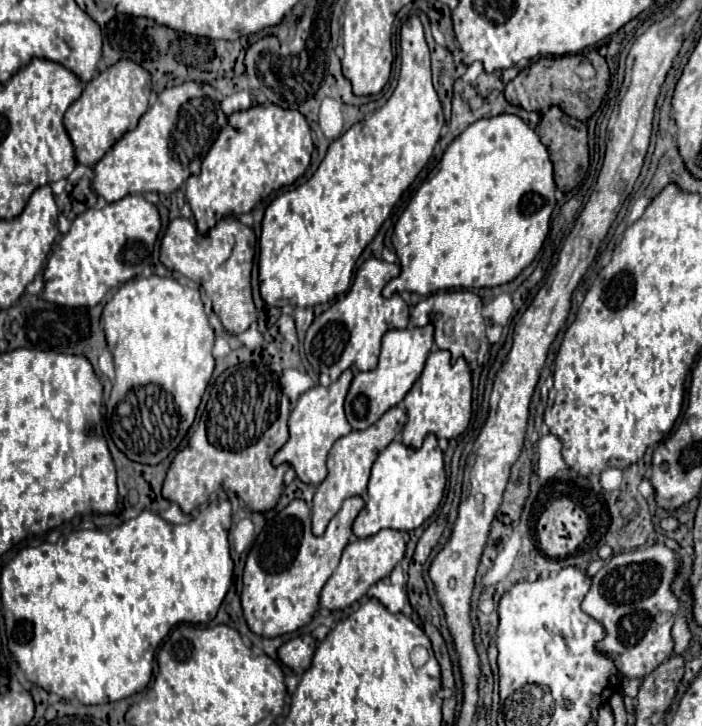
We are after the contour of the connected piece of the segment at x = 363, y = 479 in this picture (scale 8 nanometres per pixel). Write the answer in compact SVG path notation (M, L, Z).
M396 405L388 409L372 427L364 431L352 431L334 443L328 455L328 477L318 485L314 493L314 507L312 507L312 533L314 535L322 535L326 531L330 519L342 507L344 499L366 495L366 485L370 479L372 463L376 461L378 453L386 449L398 437L398 433L404 429L404 423L406 423L406 409Z

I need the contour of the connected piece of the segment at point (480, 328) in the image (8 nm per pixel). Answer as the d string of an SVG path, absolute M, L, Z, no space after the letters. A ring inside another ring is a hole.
M464 289L440 291L436 295L422 299L414 307L414 311L410 315L410 323L416 327L424 327L426 323L432 323L436 347L450 351L452 361L456 361L458 357L464 357L468 363L476 361L480 367L484 367L488 363L492 343L486 337L486 321L482 317L482 301L472 291L464 291Z

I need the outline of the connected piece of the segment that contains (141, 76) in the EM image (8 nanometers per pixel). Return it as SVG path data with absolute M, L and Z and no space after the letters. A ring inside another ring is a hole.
M122 59L104 73L98 73L64 115L64 127L74 143L76 161L86 167L94 167L112 149L112 143L124 135L124 131L132 131L132 127L136 127L140 115L148 109L148 97L150 75L128 59Z

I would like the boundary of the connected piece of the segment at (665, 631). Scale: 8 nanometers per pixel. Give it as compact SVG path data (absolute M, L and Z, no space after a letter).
M656 543L646 549L614 555L592 577L592 587L582 601L582 611L592 615L604 625L606 637L598 643L598 649L606 651L614 659L616 667L624 677L644 677L672 655L674 639L670 631L674 625L674 615L678 611L678 599L672 593L672 581L678 573L680 573L680 555L674 549L666 547L664 543Z

